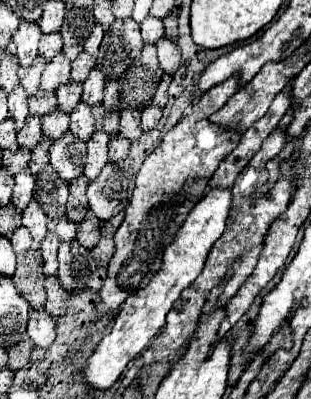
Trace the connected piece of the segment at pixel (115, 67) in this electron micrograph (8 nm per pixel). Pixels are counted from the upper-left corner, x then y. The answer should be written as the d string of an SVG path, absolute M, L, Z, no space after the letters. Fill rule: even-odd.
M116 19L98 49L98 65L106 73L106 81L118 79L130 67L130 61L140 55L144 49L144 41L140 35L140 25L132 19Z

